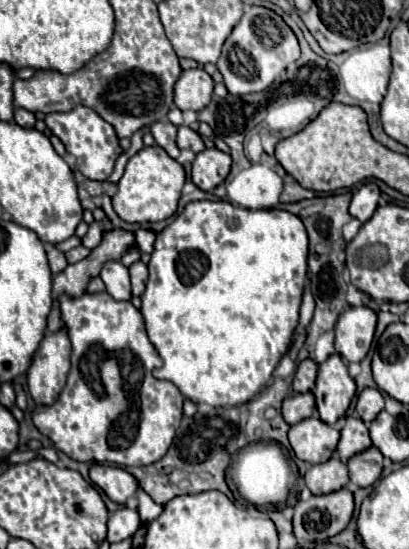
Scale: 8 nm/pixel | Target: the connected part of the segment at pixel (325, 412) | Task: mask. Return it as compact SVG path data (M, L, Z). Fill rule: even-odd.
M339 353L331 355L325 363L319 365L317 385L313 395L317 399L317 411L321 421L335 425L341 419L355 397L355 381L347 373L347 365Z

